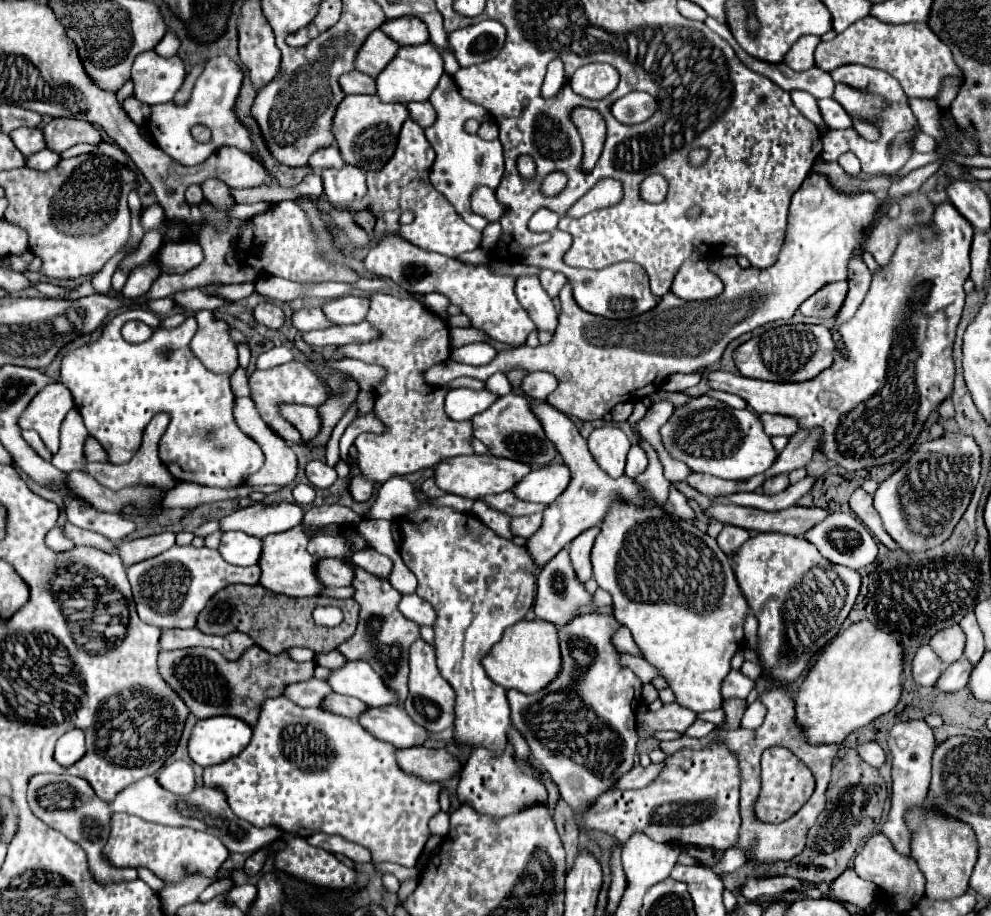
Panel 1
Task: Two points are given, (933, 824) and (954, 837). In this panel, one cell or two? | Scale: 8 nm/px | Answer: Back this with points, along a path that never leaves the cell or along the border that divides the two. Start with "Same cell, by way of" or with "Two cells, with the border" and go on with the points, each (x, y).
Same cell, by way of (945, 831)

